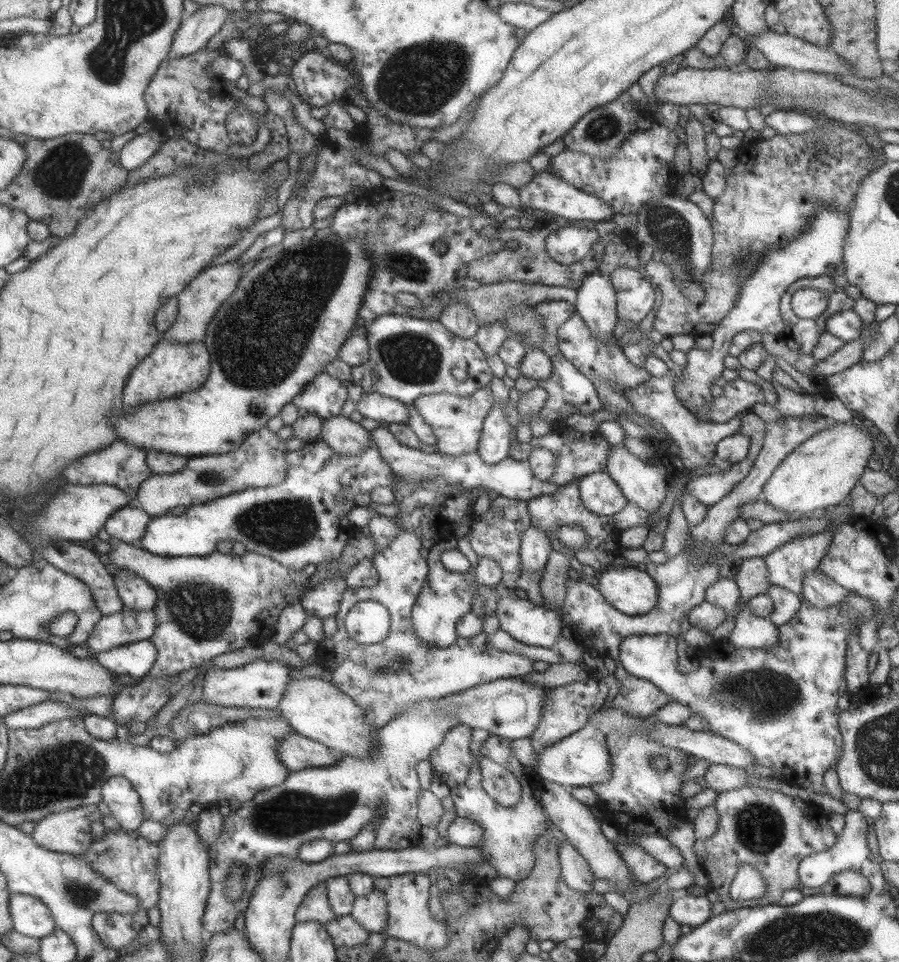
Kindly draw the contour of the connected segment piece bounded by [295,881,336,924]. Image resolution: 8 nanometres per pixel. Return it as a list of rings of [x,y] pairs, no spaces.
[[[326,881],[309,890],[295,913],[297,922],[317,921],[326,924],[336,918],[328,900]]]

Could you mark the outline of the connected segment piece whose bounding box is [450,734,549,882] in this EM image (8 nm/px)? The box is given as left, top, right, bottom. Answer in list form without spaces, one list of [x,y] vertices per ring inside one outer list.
[[[492,735],[477,747],[480,756],[490,758],[492,762],[501,764],[507,770],[510,770],[514,776],[517,776],[521,785],[521,800],[514,808],[507,808],[495,802],[482,787],[482,775],[479,769],[478,757],[473,757],[474,763],[467,780],[459,786],[451,789],[451,799],[456,807],[456,815],[460,818],[468,818],[475,821],[483,828],[483,840],[481,841],[481,852],[485,857],[489,866],[496,868],[498,876],[506,876],[518,882],[524,880],[535,865],[535,857],[533,854],[533,845],[539,836],[549,833],[547,816],[544,808],[541,806],[541,800],[534,796],[534,788],[532,784],[536,784],[538,780],[529,778],[531,772],[524,764],[516,758],[510,748],[510,740],[502,738],[498,735]]]

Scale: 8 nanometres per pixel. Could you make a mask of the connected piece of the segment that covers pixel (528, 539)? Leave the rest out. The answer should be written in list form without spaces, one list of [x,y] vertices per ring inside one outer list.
[[[530,525],[522,533],[520,561],[523,572],[540,572],[548,562],[552,552],[548,533],[540,527]]]

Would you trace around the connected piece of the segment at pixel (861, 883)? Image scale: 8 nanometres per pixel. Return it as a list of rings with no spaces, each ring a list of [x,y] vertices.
[[[844,870],[833,875],[828,882],[821,887],[815,887],[814,890],[822,894],[844,894],[844,896],[866,896],[870,890],[870,882],[866,876],[859,871]]]

